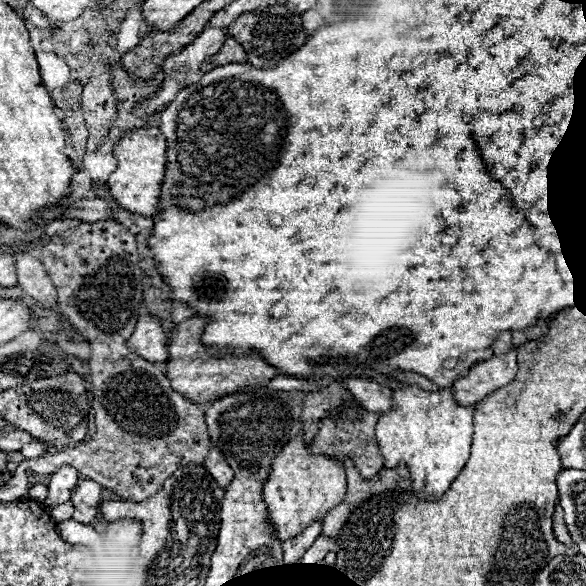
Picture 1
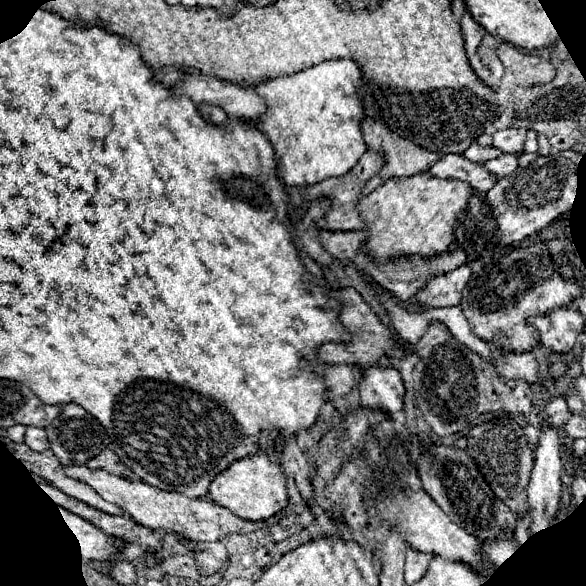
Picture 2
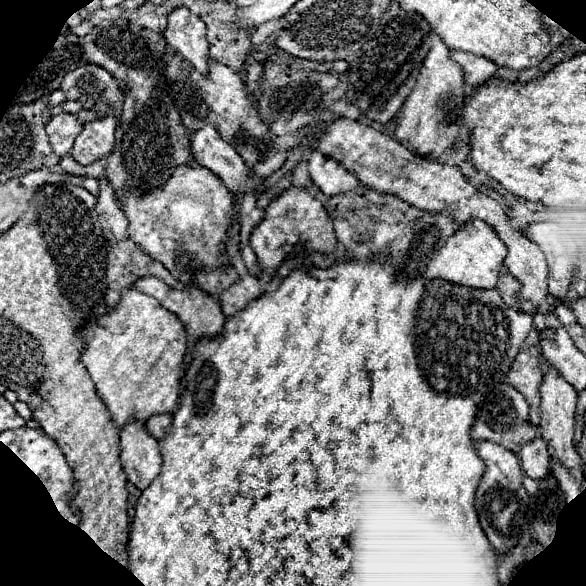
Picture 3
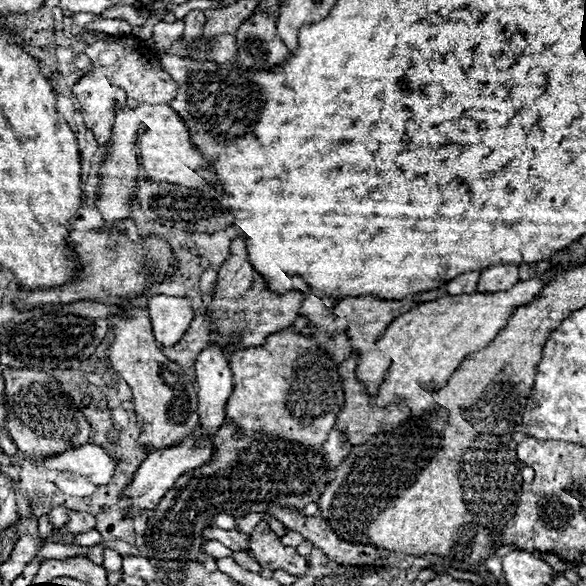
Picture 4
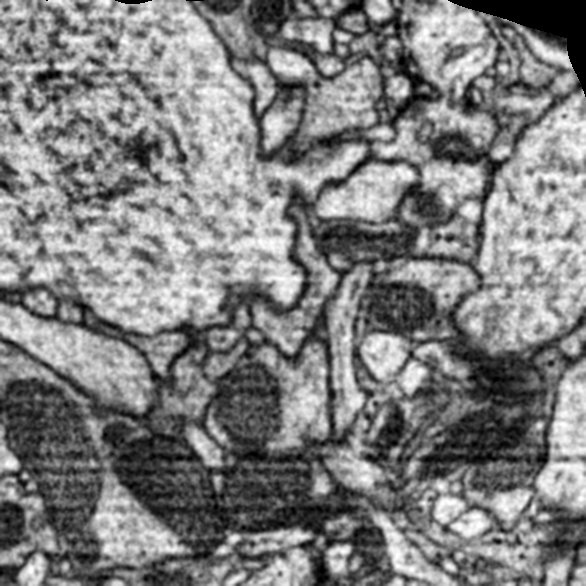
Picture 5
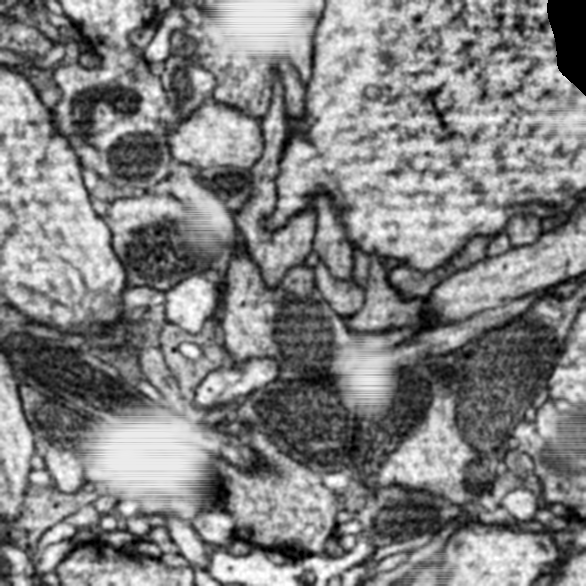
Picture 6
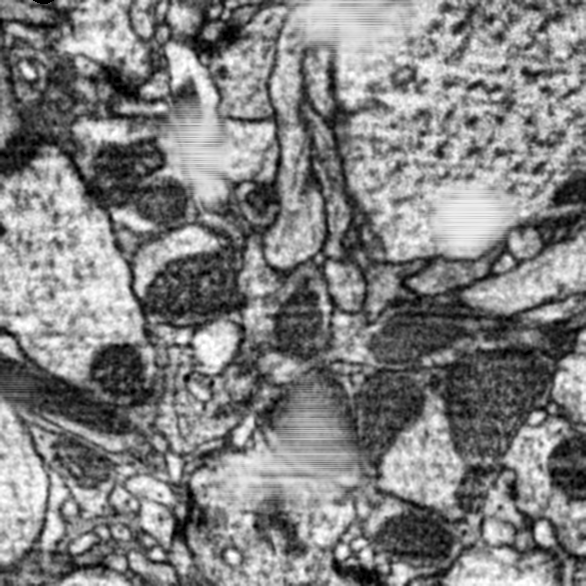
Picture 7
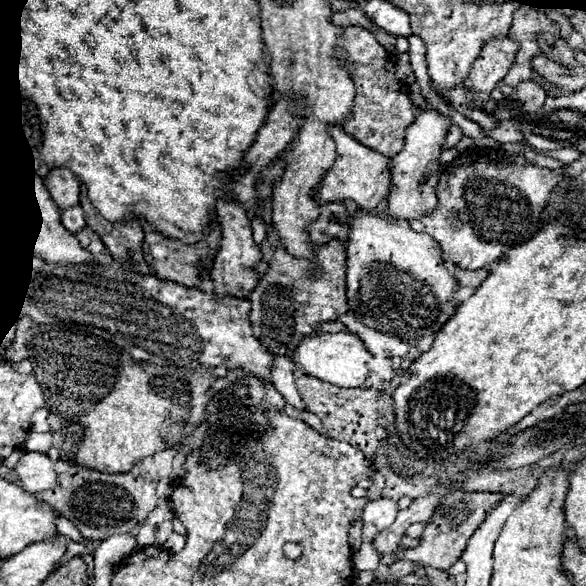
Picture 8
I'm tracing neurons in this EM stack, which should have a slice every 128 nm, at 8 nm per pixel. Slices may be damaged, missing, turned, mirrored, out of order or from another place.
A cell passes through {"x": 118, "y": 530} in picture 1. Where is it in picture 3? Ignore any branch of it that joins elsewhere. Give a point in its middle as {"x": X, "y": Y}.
{"x": 185, "y": 35}

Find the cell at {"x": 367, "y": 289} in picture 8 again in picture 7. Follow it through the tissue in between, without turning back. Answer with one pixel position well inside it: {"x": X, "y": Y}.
{"x": 190, "y": 277}

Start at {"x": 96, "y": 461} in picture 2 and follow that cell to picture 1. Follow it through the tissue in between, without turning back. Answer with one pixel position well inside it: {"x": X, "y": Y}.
{"x": 233, "y": 52}

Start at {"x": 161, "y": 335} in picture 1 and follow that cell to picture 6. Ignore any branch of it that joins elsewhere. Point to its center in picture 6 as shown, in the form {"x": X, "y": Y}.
{"x": 188, "y": 305}

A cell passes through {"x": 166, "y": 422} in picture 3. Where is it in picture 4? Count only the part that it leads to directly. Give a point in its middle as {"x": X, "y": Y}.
{"x": 465, "y": 284}

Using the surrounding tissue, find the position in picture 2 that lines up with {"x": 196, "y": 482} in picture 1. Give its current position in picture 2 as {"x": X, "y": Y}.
{"x": 487, "y": 292}

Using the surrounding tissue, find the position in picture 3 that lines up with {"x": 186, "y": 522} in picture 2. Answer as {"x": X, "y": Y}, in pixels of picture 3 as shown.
{"x": 541, "y": 289}

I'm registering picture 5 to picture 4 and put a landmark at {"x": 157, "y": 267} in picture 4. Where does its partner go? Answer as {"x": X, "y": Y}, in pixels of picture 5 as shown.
{"x": 404, "y": 305}

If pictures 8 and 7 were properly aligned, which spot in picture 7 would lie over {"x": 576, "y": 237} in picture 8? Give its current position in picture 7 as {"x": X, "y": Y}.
{"x": 41, "y": 189}

